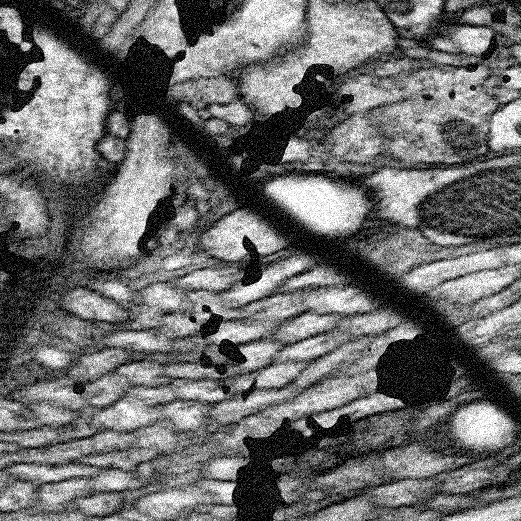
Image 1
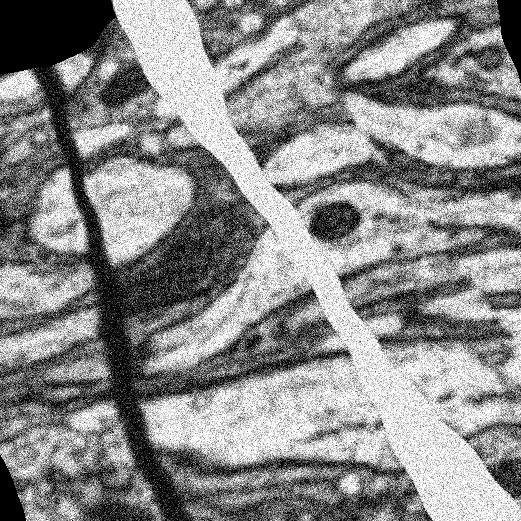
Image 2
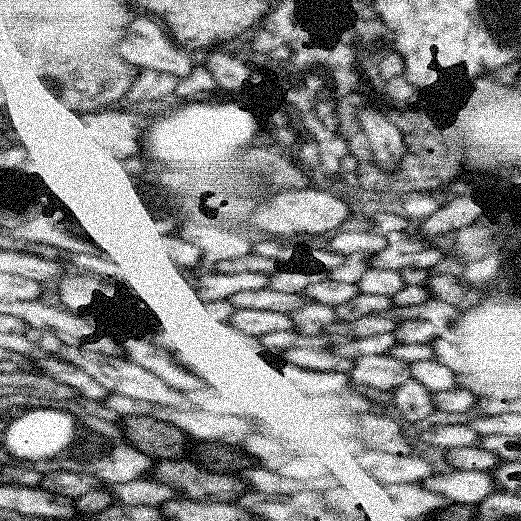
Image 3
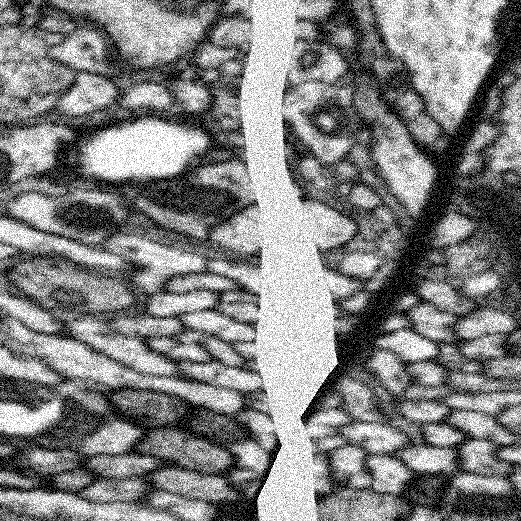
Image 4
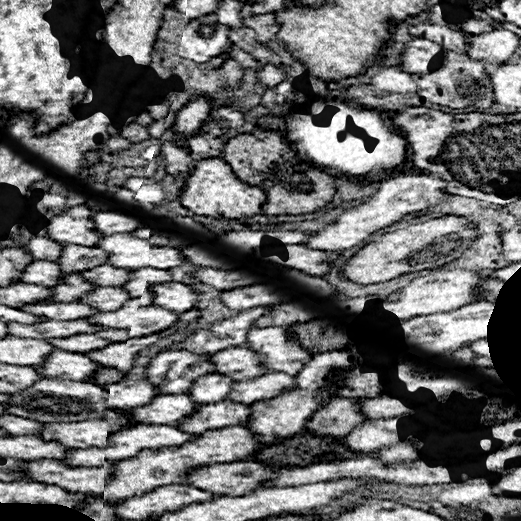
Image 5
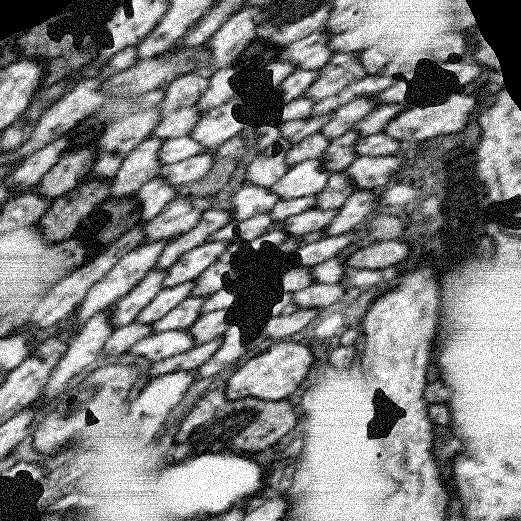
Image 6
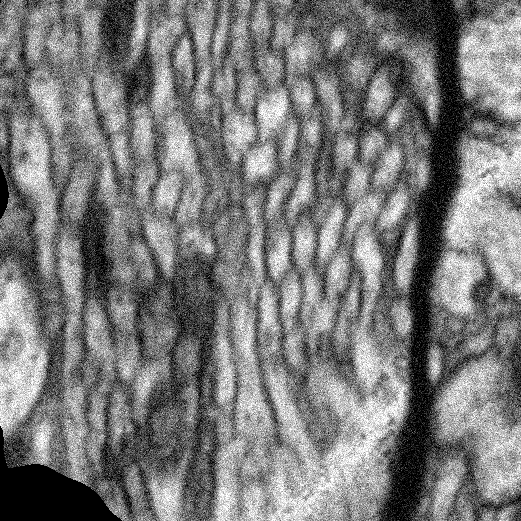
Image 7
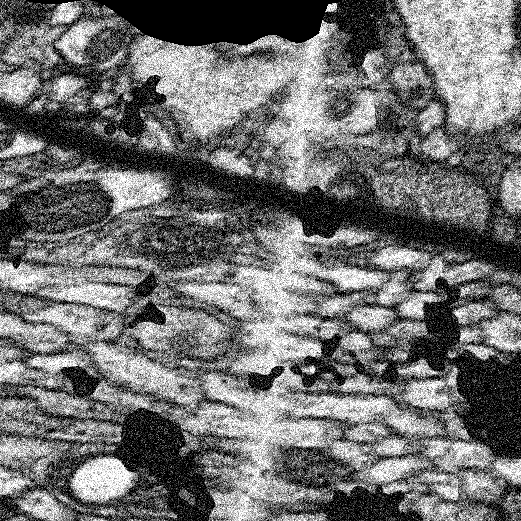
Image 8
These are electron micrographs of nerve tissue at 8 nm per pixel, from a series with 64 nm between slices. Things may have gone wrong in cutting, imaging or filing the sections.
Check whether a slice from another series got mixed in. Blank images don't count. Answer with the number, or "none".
2

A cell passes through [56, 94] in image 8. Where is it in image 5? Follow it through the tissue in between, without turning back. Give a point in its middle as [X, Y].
[515, 11]

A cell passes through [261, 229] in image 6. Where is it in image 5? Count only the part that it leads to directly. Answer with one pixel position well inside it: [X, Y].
[222, 280]

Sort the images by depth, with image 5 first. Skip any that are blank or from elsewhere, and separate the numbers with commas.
5, 7, 6, 1, 4, 3, 8

